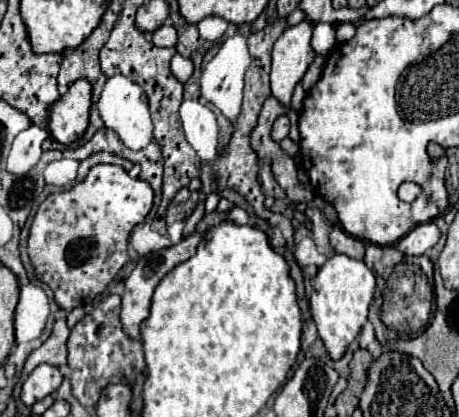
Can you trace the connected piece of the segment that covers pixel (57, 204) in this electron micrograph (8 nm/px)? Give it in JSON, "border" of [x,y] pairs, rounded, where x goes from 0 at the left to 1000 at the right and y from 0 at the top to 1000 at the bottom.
{"border":[[[209,393],[179,436],[161,441],[153,456],[109,465],[87,489],[61,566],[61,614],[74,633],[78,662],[113,691],[118,719],[135,743],[153,748],[166,734],[200,724],[248,671],[257,647],[279,628],[283,556],[322,518],[331,475],[327,441],[305,427],[283,427],[266,398]]]}

